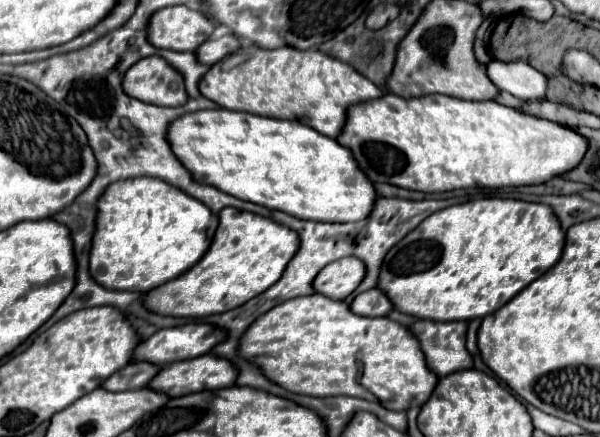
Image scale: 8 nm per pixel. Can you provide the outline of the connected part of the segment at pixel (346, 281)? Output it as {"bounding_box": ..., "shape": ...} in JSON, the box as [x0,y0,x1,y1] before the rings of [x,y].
{"bounding_box":[314,257,366,299],"shape":[[[346,257],[330,263],[316,279],[314,289],[326,297],[346,299],[366,277],[366,265],[358,257]]]}

